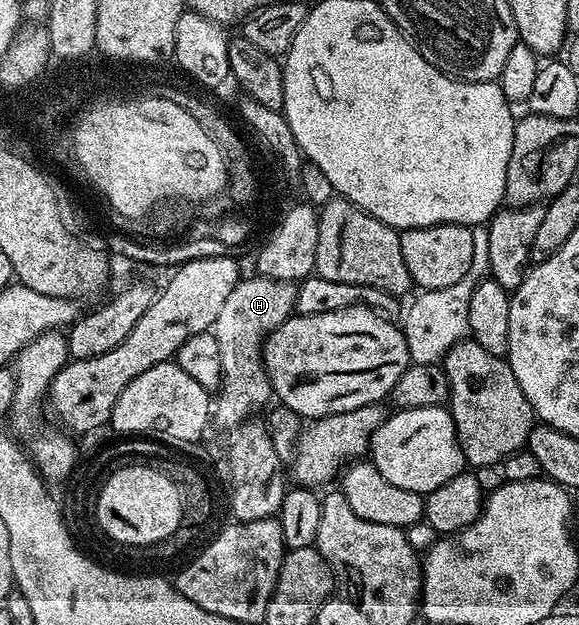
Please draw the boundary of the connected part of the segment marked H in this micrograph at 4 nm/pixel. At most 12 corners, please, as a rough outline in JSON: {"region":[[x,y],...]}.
{"region":[[253,275],[210,332],[220,356],[215,426],[271,398],[262,347],[295,310],[297,284]]}

